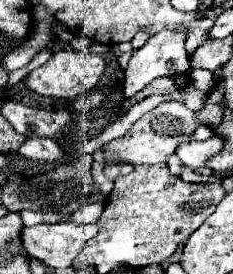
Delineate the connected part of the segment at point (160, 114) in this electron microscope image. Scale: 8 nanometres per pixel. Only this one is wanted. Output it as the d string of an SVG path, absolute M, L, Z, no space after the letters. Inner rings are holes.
M165 102L165 104L157 106L155 110L147 112L145 116L141 116L123 138L117 138L117 140L103 146L105 164L111 164L111 162L163 164L175 154L179 144L191 142L191 134L199 126L203 126L203 122L199 122L195 118L195 112L189 110L185 104L181 104L181 102Z

